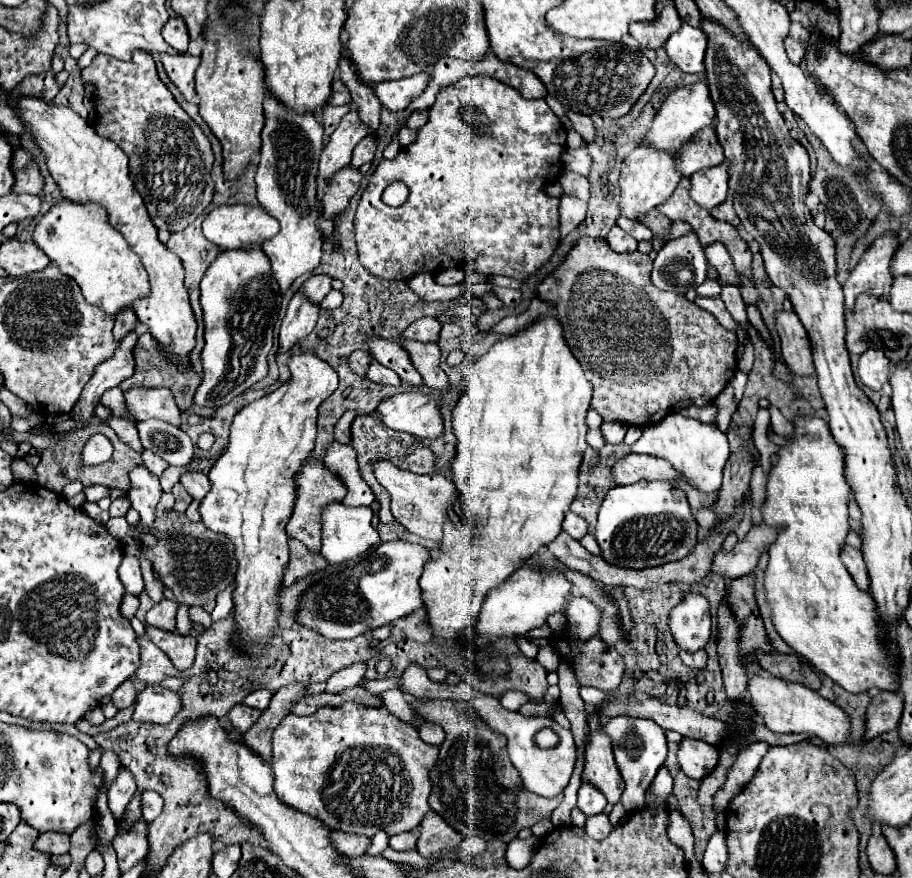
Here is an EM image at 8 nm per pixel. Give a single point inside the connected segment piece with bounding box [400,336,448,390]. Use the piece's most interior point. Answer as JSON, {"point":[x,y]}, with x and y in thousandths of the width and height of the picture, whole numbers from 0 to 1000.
{"point":[467,407]}

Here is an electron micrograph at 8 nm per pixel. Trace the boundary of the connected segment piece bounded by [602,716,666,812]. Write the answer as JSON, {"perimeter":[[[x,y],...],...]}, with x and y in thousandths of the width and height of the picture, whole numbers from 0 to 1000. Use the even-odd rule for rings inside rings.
{"perimeter":[[[675,815],[675,818],[669,818],[660,829],[673,829],[673,836],[667,838],[669,845],[671,845],[671,856],[673,856],[673,866],[675,866],[675,872],[686,891],[686,897],[684,897],[684,904],[682,904],[682,918],[686,920],[686,925],[697,925],[702,920],[708,918],[708,897],[711,893],[717,888],[721,875],[728,870],[730,866],[730,838],[728,838],[728,831],[715,822],[715,820],[706,820],[706,818],[691,818],[691,815]],[[695,834],[700,841],[702,841],[702,850],[684,850],[684,841]]]}

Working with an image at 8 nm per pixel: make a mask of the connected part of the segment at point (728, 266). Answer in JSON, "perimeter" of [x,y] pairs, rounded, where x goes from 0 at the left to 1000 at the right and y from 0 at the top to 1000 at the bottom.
{"perimeter":[[[789,276],[774,280],[772,287],[774,287],[776,298],[787,308],[789,321],[792,321],[792,323],[803,323],[803,326],[809,326],[809,328],[811,328],[814,319],[811,319],[811,312],[807,310],[807,305],[805,305],[805,301],[803,301],[800,287],[798,287]]]}

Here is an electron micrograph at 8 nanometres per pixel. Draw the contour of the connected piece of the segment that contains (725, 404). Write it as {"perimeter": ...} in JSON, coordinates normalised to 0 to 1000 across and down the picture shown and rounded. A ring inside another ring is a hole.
{"perimeter":[[[798,438],[784,453],[783,460],[786,462],[787,472],[785,475],[785,483],[787,487],[797,494],[804,472],[808,468],[809,461],[805,457],[805,443]]]}

